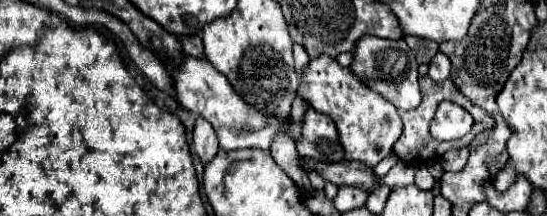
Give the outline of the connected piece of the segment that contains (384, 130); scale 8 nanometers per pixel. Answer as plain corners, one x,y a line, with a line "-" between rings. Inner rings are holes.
330,55
310,59
300,79
298,95
312,109
318,109
336,123
340,143
344,145
348,161
364,161
366,165
376,167
386,155
392,153
392,145
402,133
398,109
388,103
380,93
372,91
364,81
360,81
350,67
338,65
338,61

